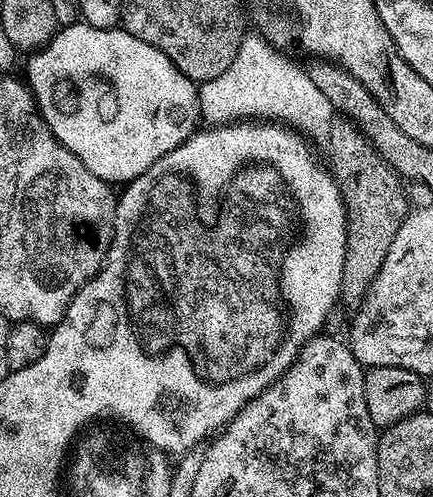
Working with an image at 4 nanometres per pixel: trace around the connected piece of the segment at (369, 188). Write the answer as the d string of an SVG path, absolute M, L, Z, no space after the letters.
M335 115L331 123L328 152L328 167L342 191L348 214L340 301L343 306L362 307L378 272L384 267L388 247L392 247L392 239L396 239L400 223L404 223L404 219L410 214L412 202L406 198L407 186L403 178L374 149L373 142L362 133L357 122L343 115Z

